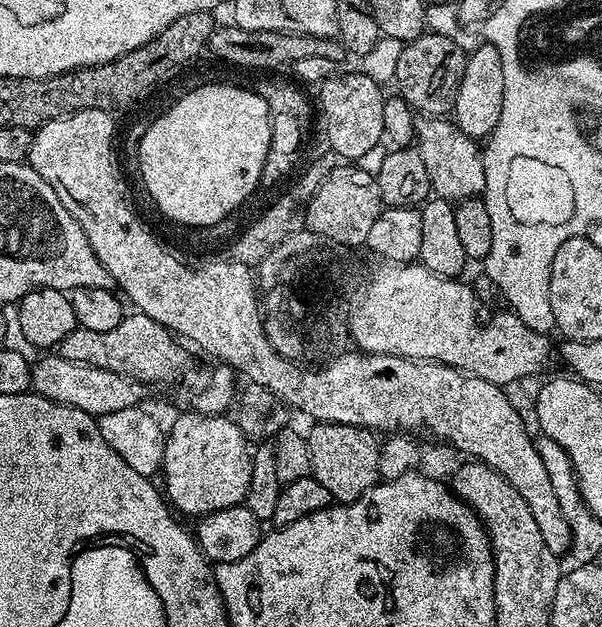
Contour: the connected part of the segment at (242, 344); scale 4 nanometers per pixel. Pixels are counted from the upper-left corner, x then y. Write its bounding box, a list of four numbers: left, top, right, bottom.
[27,109,573,557]

